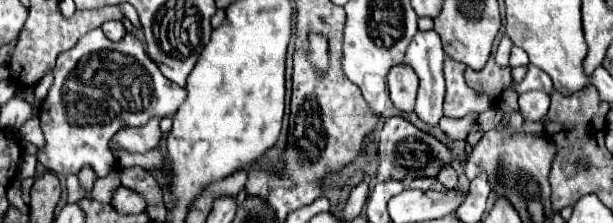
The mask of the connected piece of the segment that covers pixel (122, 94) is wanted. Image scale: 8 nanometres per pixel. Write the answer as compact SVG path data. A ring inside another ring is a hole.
M93 29L83 35L77 45L59 55L53 69L53 85L47 93L47 99L41 103L41 129L45 137L43 149L37 151L37 161L55 175L77 175L81 167L93 167L97 177L105 177L115 169L115 157L109 151L109 139L123 129L125 125L145 125L153 115L167 117L173 115L179 105L185 101L187 91L171 83L159 67L145 53L143 43L127 33L121 41L109 41L101 29Z

